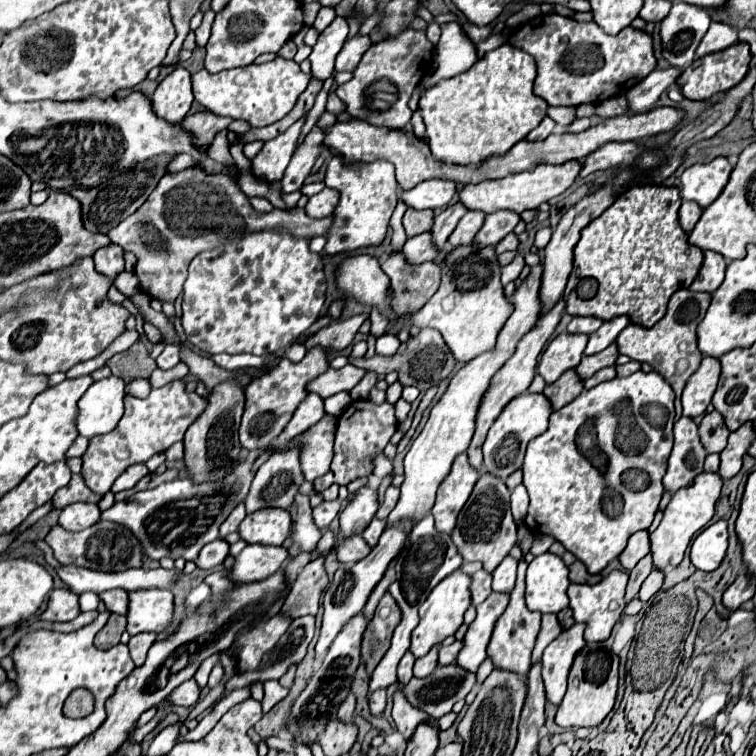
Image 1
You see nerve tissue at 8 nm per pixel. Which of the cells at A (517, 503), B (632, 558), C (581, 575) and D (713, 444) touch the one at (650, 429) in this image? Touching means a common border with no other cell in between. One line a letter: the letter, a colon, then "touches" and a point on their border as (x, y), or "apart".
A: touches (529, 500)
B: touches (628, 540)
C: touches (587, 568)
D: apart

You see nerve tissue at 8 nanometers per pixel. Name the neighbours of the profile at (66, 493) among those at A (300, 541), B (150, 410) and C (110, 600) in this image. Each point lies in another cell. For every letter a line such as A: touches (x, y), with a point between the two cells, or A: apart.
A: apart
B: touches (88, 487)
C: apart

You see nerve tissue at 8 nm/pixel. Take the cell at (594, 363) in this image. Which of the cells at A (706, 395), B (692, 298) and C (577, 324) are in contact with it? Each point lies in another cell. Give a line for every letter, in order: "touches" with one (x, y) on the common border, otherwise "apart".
A: apart
B: touches (617, 347)
C: apart

